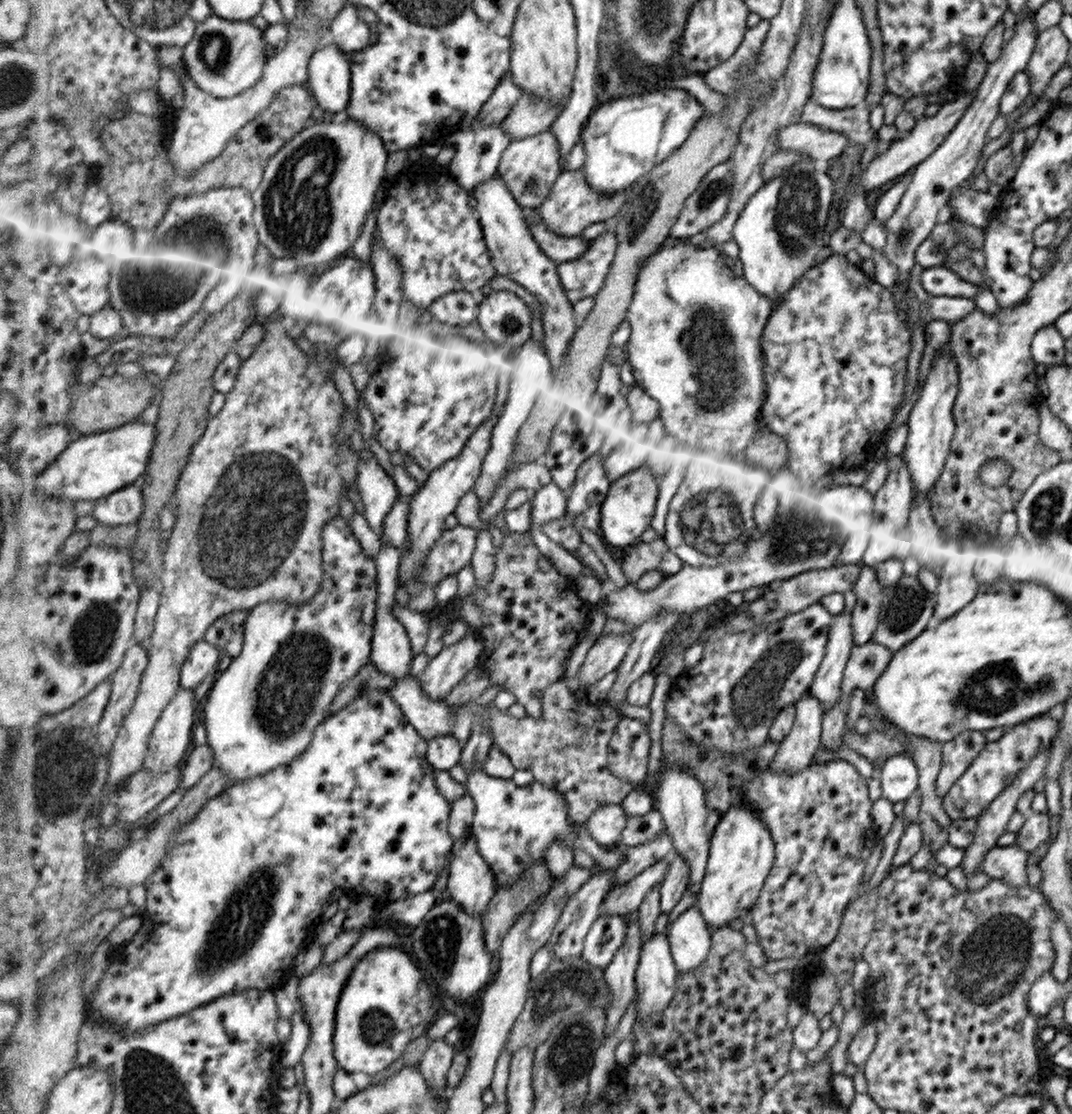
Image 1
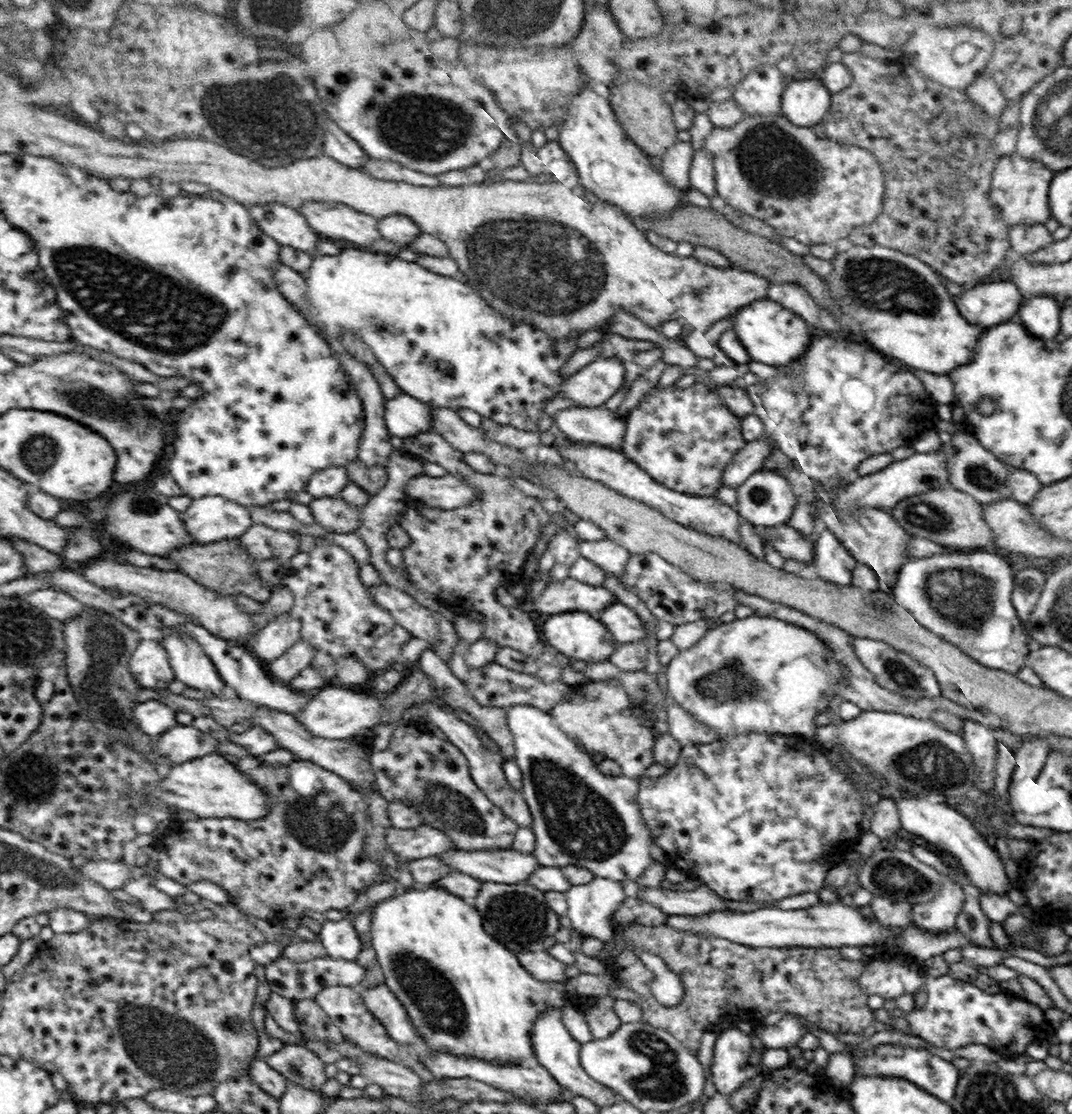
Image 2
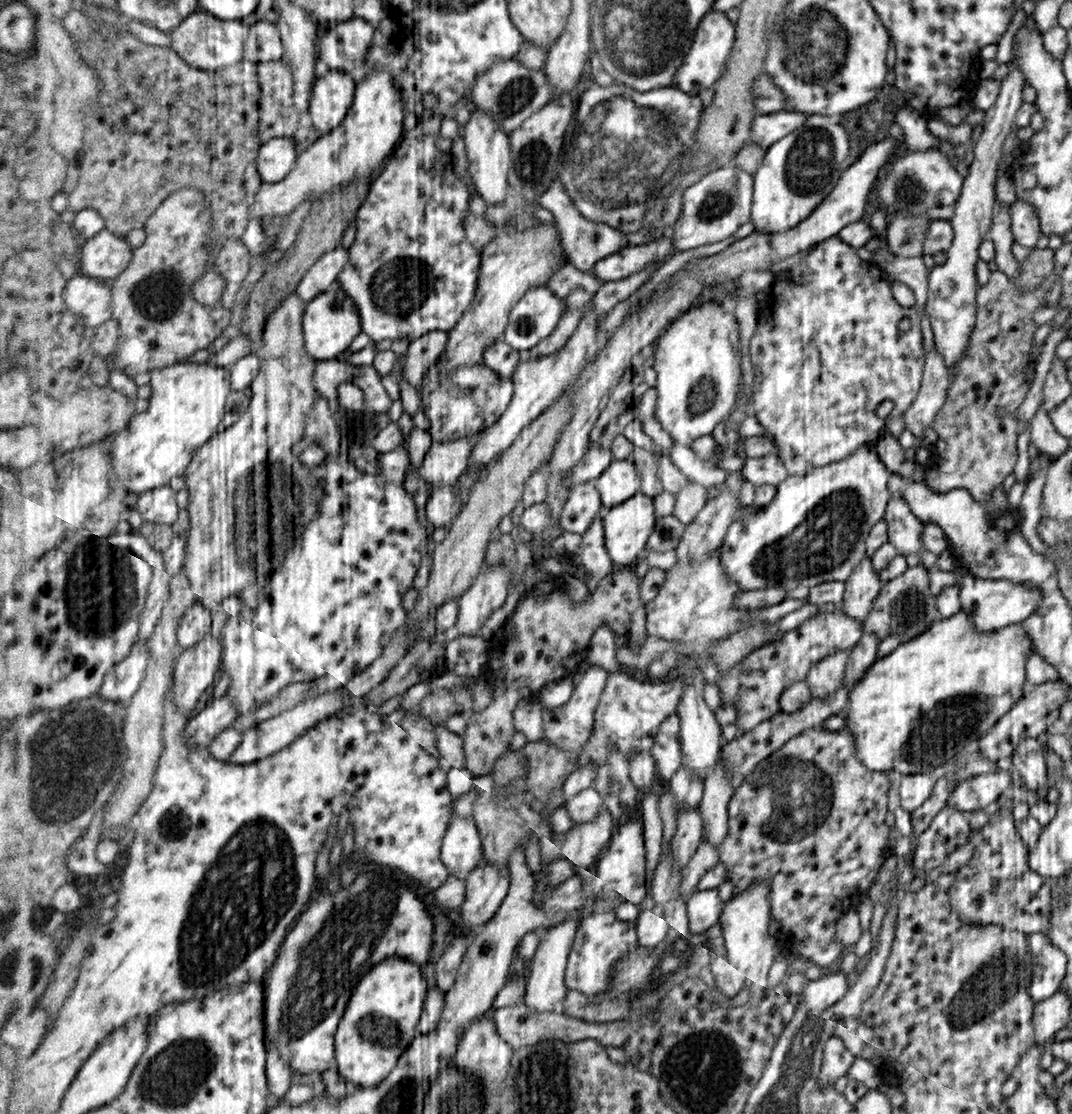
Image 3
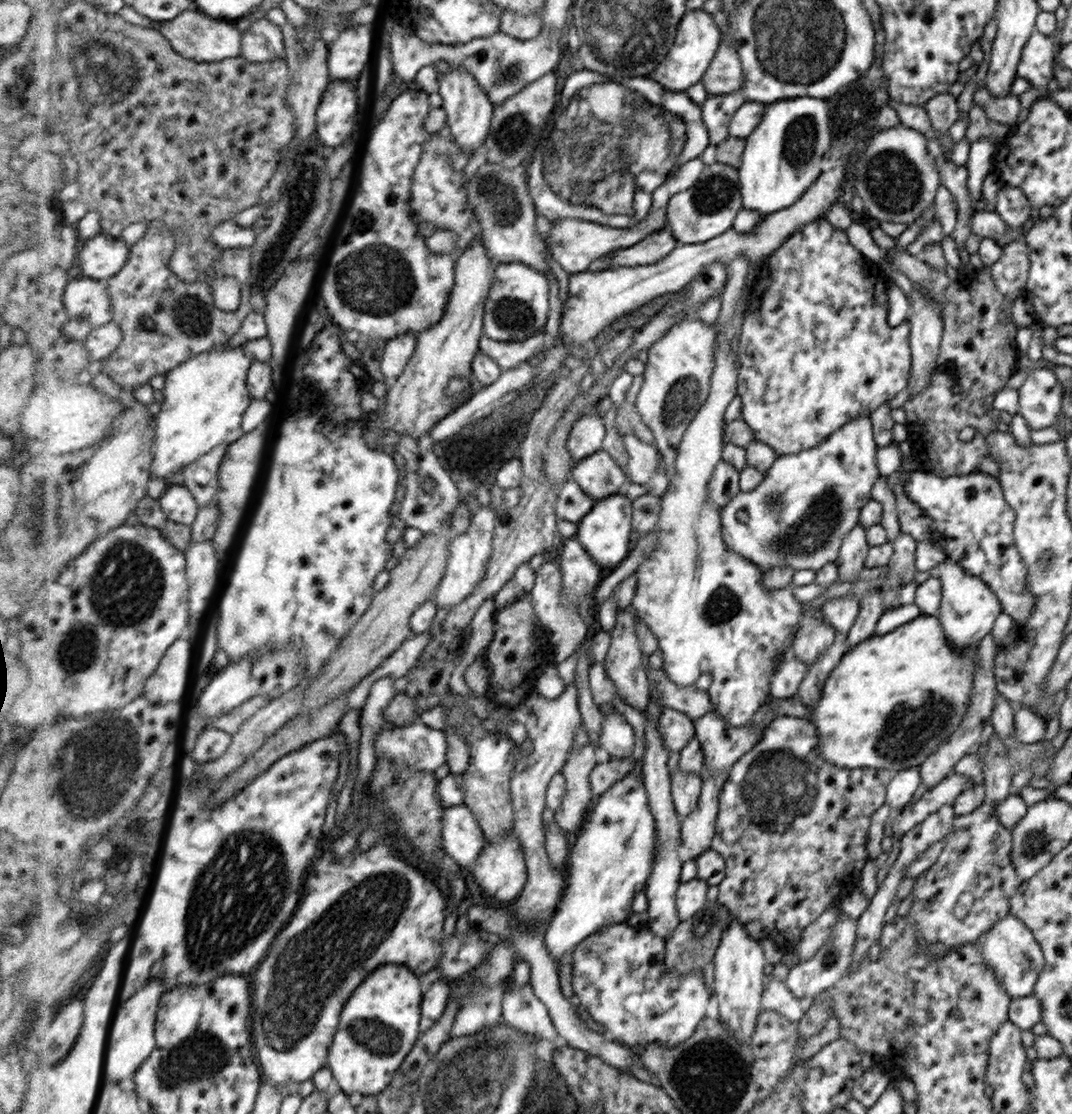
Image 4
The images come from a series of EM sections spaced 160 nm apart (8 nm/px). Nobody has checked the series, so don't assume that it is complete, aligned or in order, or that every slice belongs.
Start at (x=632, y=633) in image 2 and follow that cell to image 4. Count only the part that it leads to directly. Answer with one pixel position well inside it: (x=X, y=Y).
(x=599, y=476)

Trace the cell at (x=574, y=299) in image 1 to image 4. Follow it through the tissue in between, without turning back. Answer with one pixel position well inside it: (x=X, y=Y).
(x=509, y=354)

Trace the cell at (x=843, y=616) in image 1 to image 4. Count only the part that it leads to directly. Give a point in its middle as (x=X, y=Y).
(x=850, y=560)

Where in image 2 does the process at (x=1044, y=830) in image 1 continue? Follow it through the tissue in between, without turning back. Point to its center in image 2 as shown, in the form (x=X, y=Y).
(x=298, y=1065)

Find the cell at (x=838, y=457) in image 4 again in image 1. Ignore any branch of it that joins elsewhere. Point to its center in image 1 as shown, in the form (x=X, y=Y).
(x=814, y=516)

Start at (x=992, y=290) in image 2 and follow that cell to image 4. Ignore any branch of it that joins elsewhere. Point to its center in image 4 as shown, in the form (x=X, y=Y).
(x=335, y=117)

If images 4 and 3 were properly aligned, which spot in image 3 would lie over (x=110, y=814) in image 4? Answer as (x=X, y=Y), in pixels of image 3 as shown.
(x=87, y=804)

